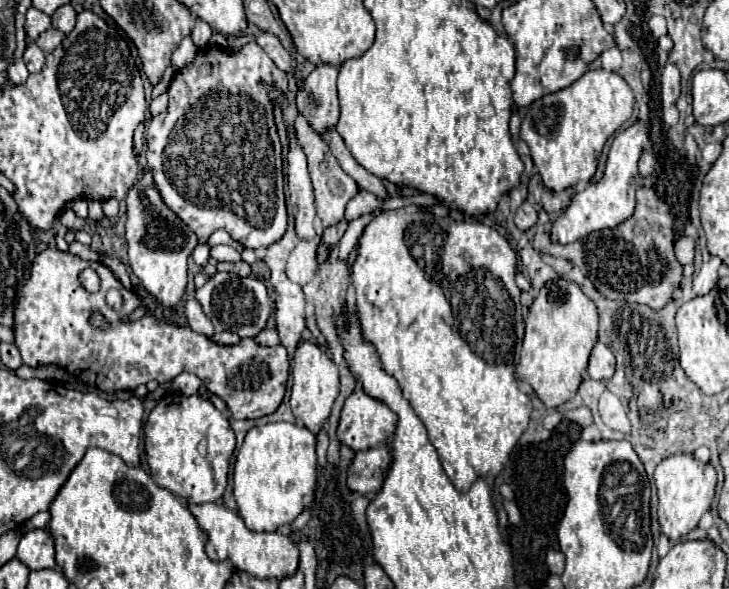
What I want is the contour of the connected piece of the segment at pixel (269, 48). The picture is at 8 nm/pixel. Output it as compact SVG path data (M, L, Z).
M262 32L262 34L256 38L256 42L264 48L264 52L274 60L274 64L276 64L280 70L290 72L290 54L288 54L288 50L282 46L282 42L280 42L278 36L274 36L272 32Z

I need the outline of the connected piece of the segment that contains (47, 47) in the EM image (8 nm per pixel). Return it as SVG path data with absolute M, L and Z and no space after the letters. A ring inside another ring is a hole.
M50 28L50 30L46 30L46 32L42 32L42 34L38 36L36 44L40 46L40 50L42 50L44 54L50 54L54 48L60 46L62 40L64 40L64 34L58 32L56 28Z

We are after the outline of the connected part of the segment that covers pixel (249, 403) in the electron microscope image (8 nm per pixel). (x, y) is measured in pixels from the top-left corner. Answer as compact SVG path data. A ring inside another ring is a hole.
M46 248L36 256L32 276L18 298L14 312L16 346L24 364L56 364L104 392L134 390L150 380L162 384L176 378L180 372L192 372L202 378L208 392L220 396L228 404L228 410L236 420L260 418L272 414L280 406L290 370L284 346L278 344L274 348L264 348L252 338L242 338L236 346L220 346L202 334L194 334L188 326L178 328L172 324L160 324L152 314L138 322L122 322L140 304L138 296L126 290L106 264L86 262L80 256ZM86 266L94 266L100 274L102 286L96 294L86 292L78 280L78 274ZM110 288L120 290L124 296L124 306L120 310L112 310L104 300ZM92 310L100 310L106 316L110 322L108 330L96 330L90 326Z

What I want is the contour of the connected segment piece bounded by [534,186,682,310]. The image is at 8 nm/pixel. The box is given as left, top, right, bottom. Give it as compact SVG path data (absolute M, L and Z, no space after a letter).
M642 186L636 192L634 214L616 228L596 230L572 244L552 242L548 232L534 236L534 248L552 256L564 256L578 266L610 300L626 300L646 304L660 310L672 300L672 292L682 282L682 264L674 256L674 228L670 206L656 194L652 186Z

